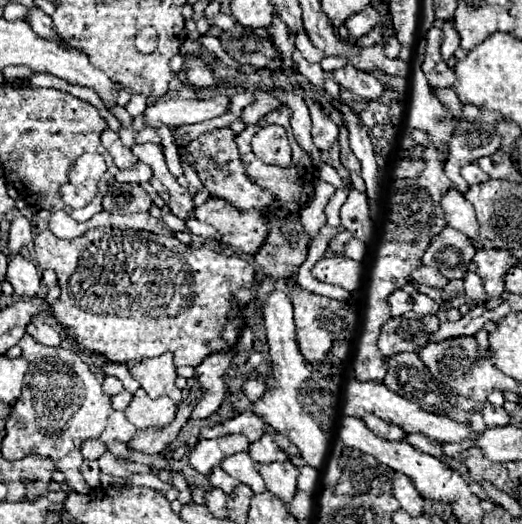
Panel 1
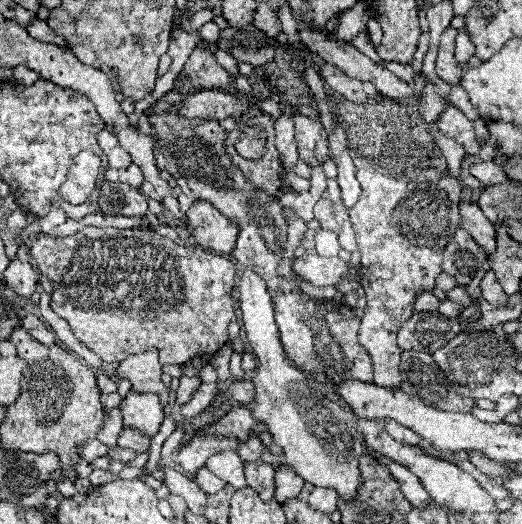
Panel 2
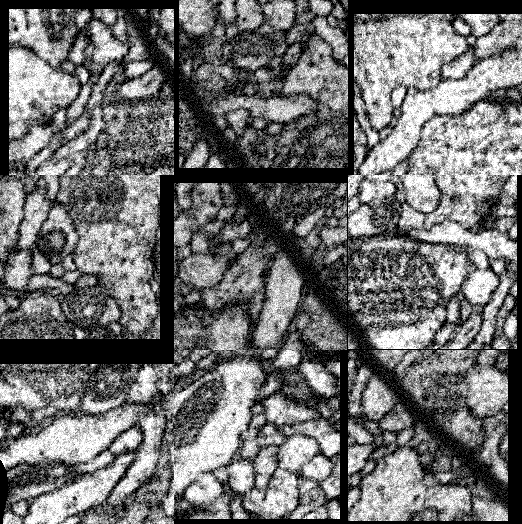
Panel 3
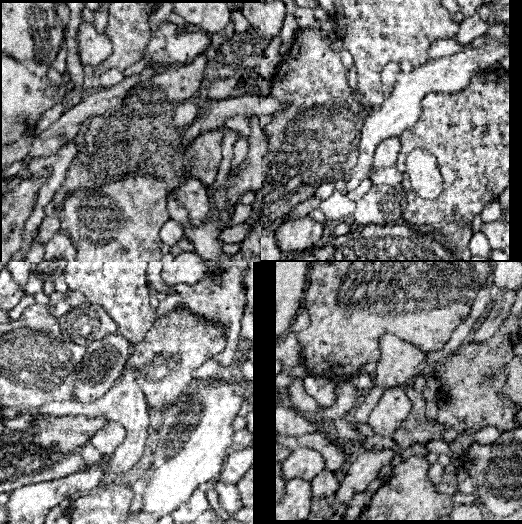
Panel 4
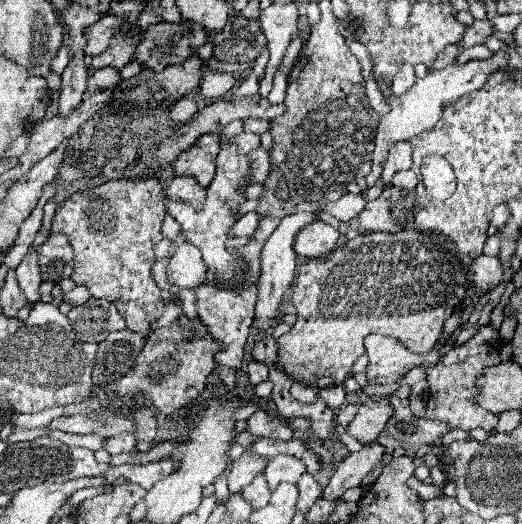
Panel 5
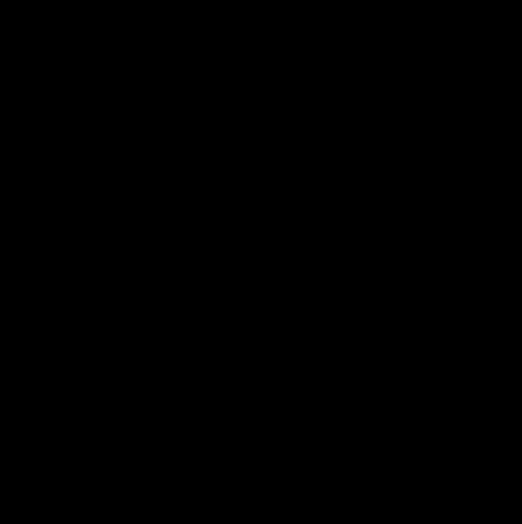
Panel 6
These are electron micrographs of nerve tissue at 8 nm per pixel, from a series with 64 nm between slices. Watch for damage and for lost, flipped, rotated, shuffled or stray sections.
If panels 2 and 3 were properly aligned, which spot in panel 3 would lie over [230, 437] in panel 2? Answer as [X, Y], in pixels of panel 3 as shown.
[297, 420]

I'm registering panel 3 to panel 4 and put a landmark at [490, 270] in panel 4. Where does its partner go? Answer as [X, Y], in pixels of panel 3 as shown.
[458, 283]

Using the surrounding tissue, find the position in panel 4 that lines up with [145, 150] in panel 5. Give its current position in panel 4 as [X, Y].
[146, 153]

